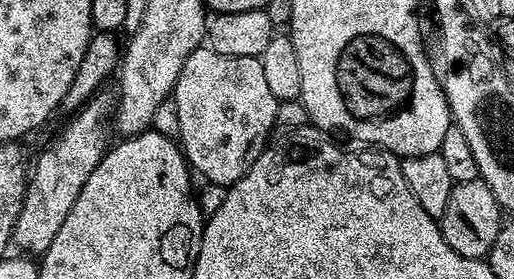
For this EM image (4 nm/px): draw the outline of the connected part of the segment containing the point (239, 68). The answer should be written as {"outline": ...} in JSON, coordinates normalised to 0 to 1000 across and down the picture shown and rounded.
{"outline":[[[391,161],[377,190],[370,190],[370,204],[362,204],[362,233],[354,233],[354,262],[346,262],[339,351],[342,387],[346,391],[346,462],[350,466],[346,509],[358,545],[358,566],[366,573],[368,602],[372,602],[387,638],[391,627],[391,645],[422,656],[440,674],[461,656],[463,645],[482,616],[486,591],[494,591],[498,566],[502,566],[504,556],[512,548],[514,530],[521,523],[523,495],[537,455],[537,373],[541,362],[533,348],[533,333],[525,333],[525,315],[518,308],[518,272],[510,265],[510,233],[500,204],[440,204],[432,190],[414,183],[412,172],[403,161]]]}

